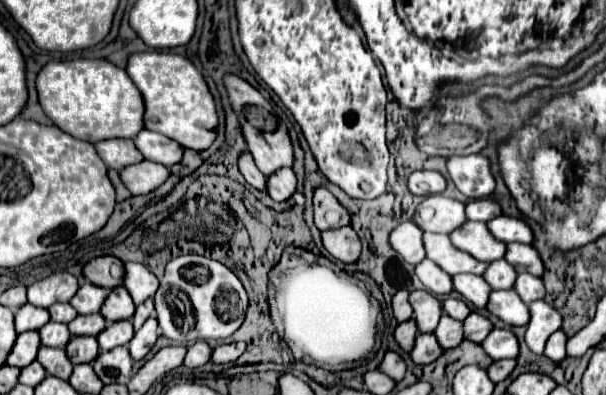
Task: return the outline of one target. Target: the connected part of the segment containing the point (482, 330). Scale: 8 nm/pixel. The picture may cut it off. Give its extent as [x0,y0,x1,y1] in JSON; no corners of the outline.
[464,314,494,344]

